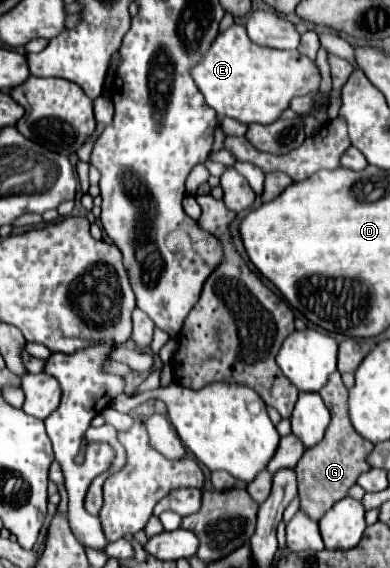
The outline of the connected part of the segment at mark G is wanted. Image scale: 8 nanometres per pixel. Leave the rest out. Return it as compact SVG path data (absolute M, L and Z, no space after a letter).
M332 373L328 379L328 385L320 389L320 397L324 399L332 421L326 429L326 435L320 443L316 443L312 449L306 449L302 459L296 465L296 475L298 475L298 491L300 491L300 511L304 511L308 517L318 521L324 511L328 511L336 501L344 499L348 495L348 489L356 485L356 479L366 473L370 467L366 463L366 455L372 451L372 443L364 441L350 423L348 417L348 389L344 387L340 373Z

